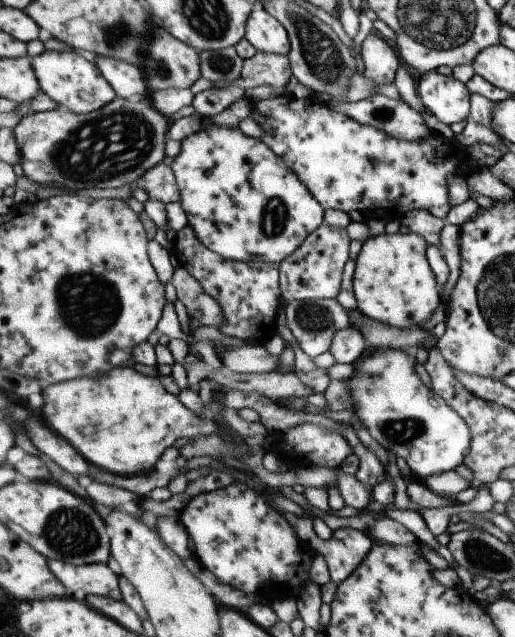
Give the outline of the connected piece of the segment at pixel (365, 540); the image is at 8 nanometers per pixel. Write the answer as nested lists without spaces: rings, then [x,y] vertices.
[[[308,508],[304,511],[304,516],[302,517],[289,515],[285,519],[297,531],[297,535],[299,535],[301,541],[310,545],[316,553],[323,556],[330,573],[330,579],[338,584],[343,583],[365,561],[365,557],[368,557],[369,552],[373,549],[374,541],[367,535],[367,532],[348,526],[332,530],[330,538],[326,540],[319,539],[312,528],[312,517],[314,513],[315,511]]]

